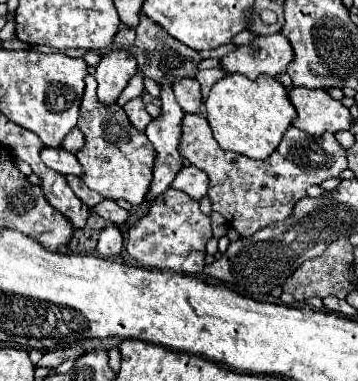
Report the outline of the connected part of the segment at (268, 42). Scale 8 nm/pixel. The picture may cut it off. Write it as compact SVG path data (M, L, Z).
M282 33L260 35L250 45L240 45L236 51L222 57L222 69L226 73L242 73L248 79L258 75L280 75L292 61L292 47Z

